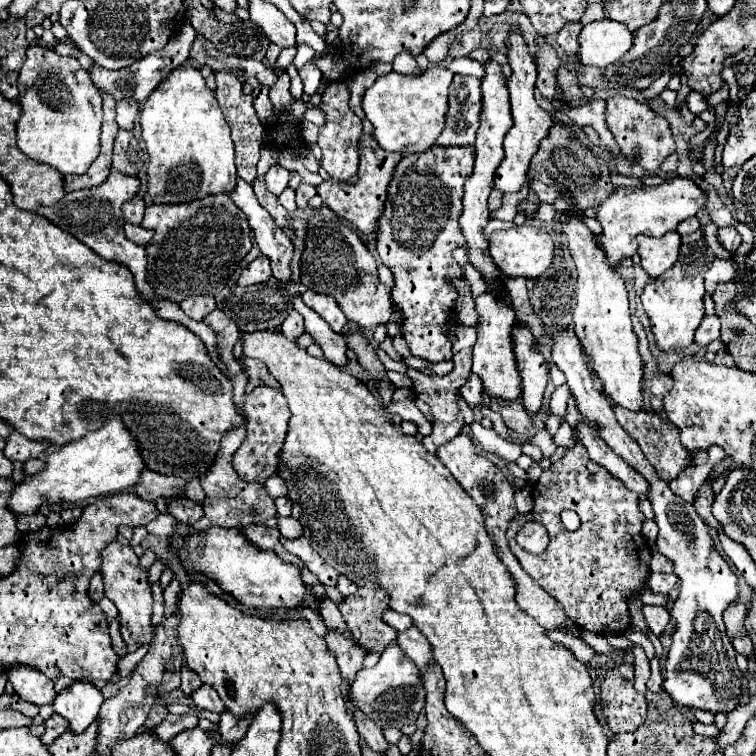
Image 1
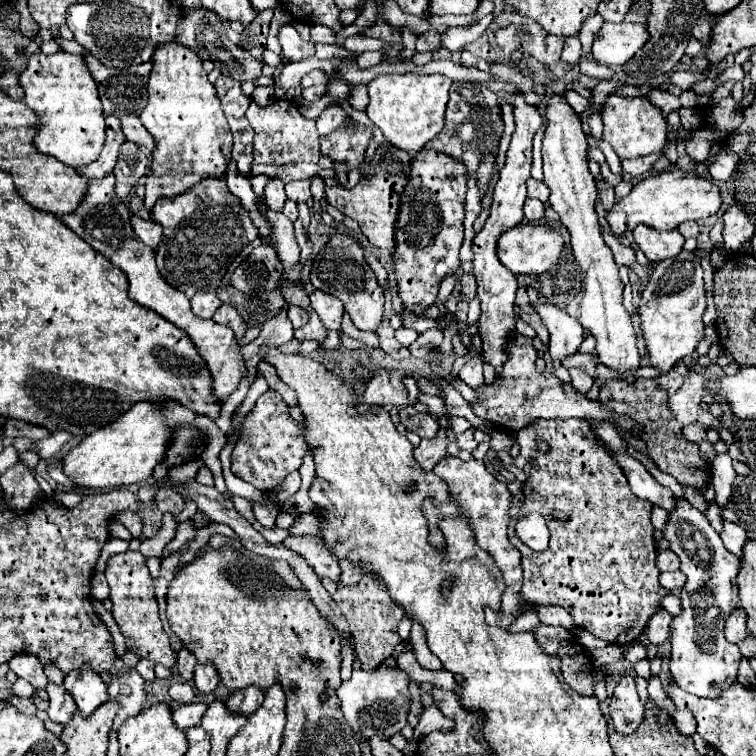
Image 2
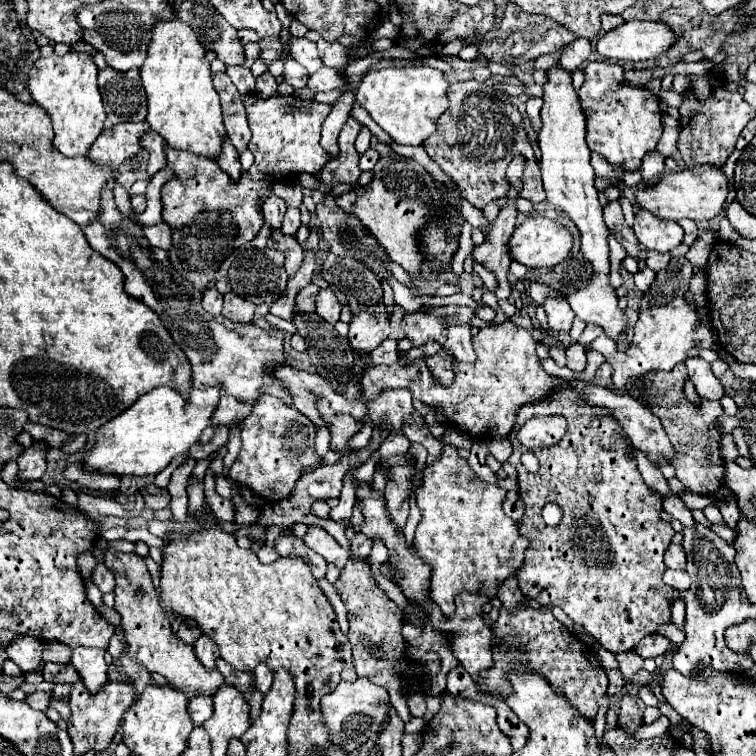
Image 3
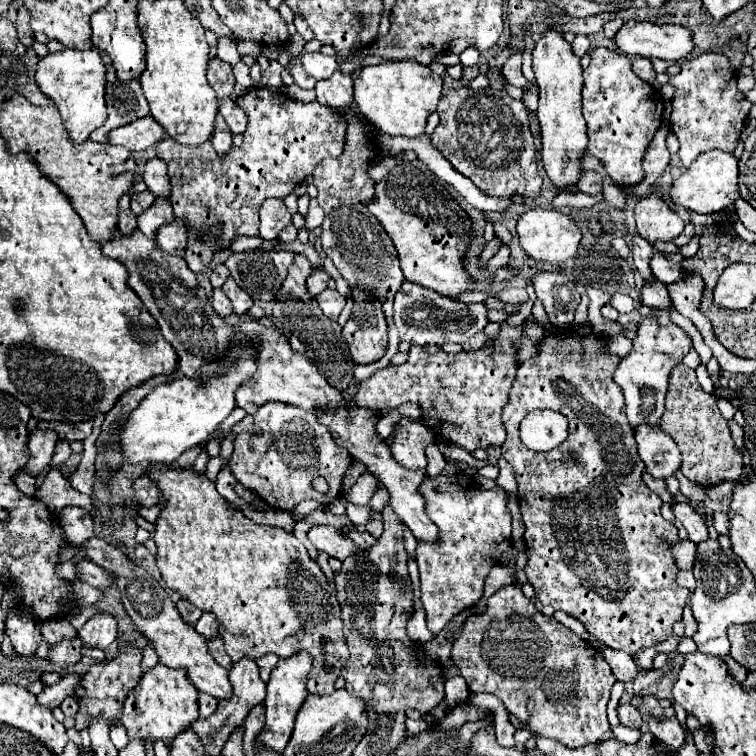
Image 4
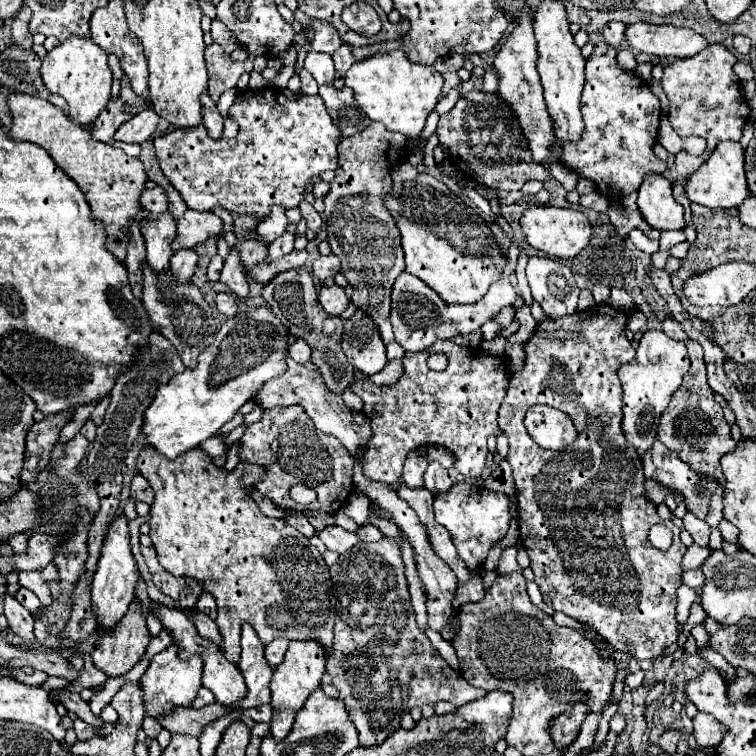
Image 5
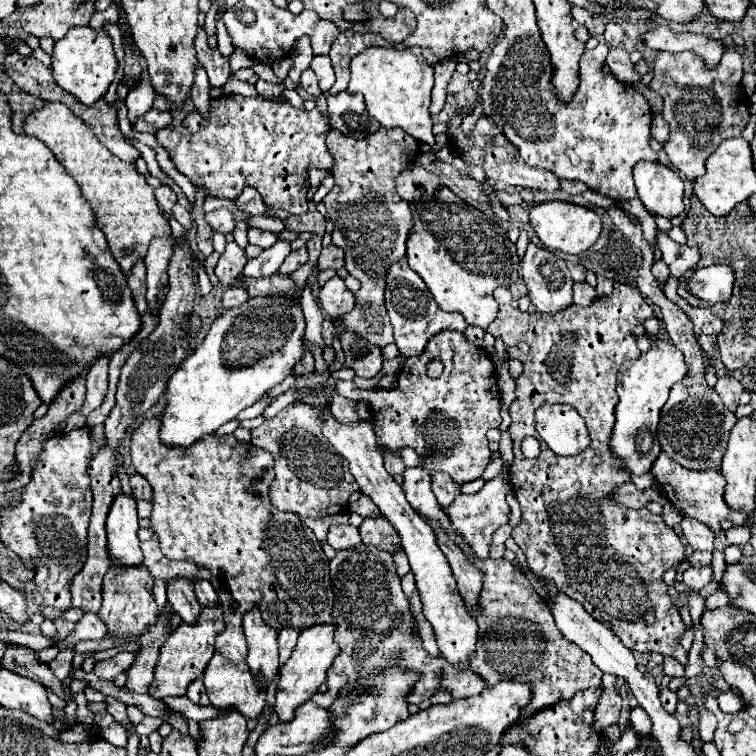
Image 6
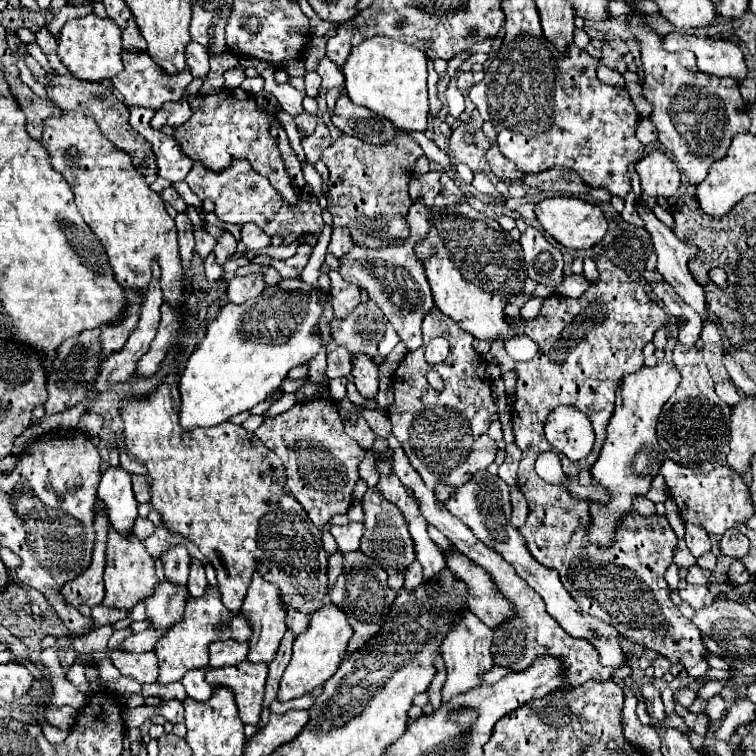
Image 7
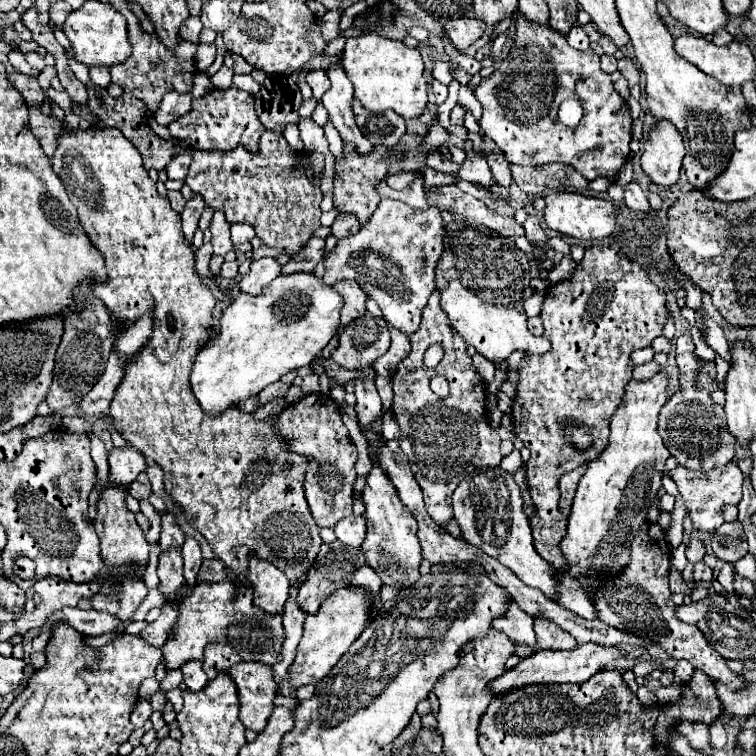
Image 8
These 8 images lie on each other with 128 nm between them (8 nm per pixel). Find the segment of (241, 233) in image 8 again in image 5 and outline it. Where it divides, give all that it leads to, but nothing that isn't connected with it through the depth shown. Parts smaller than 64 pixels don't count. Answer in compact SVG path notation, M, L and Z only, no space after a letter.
M272 206L268 216L264 218L264 222L258 224L258 234L262 236L264 242L272 242L276 240L278 236L282 236L286 232L286 226L288 226L288 218L286 218L286 208L280 208L280 206Z

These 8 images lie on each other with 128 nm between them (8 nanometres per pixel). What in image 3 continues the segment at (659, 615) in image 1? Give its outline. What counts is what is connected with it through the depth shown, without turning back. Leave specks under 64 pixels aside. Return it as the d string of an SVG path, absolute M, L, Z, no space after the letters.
M666 624L664 628L660 628L660 632L658 632L658 634L666 636L674 646L680 646L680 644L682 644L682 640L684 640L684 632L682 632L680 628L676 628L674 624Z

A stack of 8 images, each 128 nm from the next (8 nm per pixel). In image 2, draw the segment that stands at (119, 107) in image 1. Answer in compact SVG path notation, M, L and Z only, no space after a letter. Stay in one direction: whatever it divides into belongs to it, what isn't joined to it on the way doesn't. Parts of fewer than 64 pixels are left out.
M124 116L124 118L120 118L120 128L122 128L126 140L130 140L130 142L134 142L134 144L138 144L138 146L148 148L148 152L154 150L154 146L152 146L154 140L152 140L152 136L146 132L146 128L142 126L142 122L140 122L138 116Z

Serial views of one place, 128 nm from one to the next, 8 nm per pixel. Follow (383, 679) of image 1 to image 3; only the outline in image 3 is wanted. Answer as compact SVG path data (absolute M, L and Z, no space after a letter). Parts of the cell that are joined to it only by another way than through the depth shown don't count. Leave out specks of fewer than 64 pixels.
M356 678L354 682L340 682L334 692L322 698L322 712L334 744L340 744L346 752L360 748L368 738L378 734L380 726L390 714L390 696L384 686L376 686L366 678Z

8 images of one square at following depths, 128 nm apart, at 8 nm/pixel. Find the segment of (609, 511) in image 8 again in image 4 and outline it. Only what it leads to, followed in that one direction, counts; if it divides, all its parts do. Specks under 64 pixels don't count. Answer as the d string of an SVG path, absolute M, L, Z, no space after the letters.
M650 308L652 316L646 316L638 324L636 338L632 340L632 352L620 360L620 366L614 374L614 382L622 388L626 398L626 416L632 426L648 422L656 424L664 414L664 398L668 390L668 376L676 364L692 348L692 338L670 320L666 308Z

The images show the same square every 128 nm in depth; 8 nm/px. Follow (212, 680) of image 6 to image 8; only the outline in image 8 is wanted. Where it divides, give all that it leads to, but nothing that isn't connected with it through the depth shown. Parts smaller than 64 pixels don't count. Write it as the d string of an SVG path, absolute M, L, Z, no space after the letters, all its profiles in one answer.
M240 662L232 666L228 674L238 688L240 722L254 732L262 732L274 710L274 698L278 694L272 668L268 664Z

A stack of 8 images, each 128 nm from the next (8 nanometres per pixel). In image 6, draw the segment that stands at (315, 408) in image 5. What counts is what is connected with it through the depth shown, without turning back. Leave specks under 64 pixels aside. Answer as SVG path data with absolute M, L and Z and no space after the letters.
M310 372L310 374L296 376L296 378L298 378L294 382L294 390L298 392L296 396L300 398L302 404L308 404L320 412L320 416L324 418L322 432L324 432L326 440L334 446L334 450L340 456L344 456L348 460L348 468L350 468L356 484L360 486L360 492L372 498L372 502L380 508L380 512L390 520L390 524L398 532L398 536L402 540L400 544L410 560L410 568L414 572L418 590L420 590L420 598L424 604L424 616L428 618L428 622L434 628L438 650L450 664L454 664L458 668L468 668L468 656L474 652L476 638L478 638L476 620L470 616L470 612L464 606L464 600L456 588L452 570L448 568L448 560L440 552L432 528L408 504L402 486L398 486L394 482L394 478L384 470L384 458L382 458L380 450L376 448L376 436L374 436L372 426L366 420L362 420L360 424L354 424L354 426L344 426L330 414L330 400L324 396L324 386L326 386L328 374Z

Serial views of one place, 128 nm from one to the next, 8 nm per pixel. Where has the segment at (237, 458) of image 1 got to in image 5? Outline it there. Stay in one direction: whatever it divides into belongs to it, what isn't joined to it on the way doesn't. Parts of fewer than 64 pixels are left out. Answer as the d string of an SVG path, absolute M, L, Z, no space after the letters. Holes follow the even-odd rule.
M300 406L264 410L262 420L248 426L238 444L240 444L240 462L258 464L266 468L266 476L258 480L254 488L286 512L318 510L334 514L352 494L354 460L350 452L340 444L340 440L316 432L312 420L308 420L304 408ZM294 484L306 484L308 488L314 488L318 492L318 498L308 506L296 504L290 498L290 488Z

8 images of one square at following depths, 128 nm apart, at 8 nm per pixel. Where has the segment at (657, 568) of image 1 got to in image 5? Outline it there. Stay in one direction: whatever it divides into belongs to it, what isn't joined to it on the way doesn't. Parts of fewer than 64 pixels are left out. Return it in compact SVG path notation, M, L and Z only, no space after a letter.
M698 544L688 546L688 550L686 550L684 558L682 558L682 570L694 570L694 568L700 568L708 554L710 554L710 548L700 548Z

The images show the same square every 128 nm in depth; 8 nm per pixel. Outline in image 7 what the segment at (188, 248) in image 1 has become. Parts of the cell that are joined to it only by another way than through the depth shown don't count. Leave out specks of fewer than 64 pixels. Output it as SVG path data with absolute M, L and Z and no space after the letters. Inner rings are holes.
M222 88L218 94L212 96L196 96L194 100L190 100L190 108L192 108L192 116L182 126L162 128L166 136L176 138L182 152L190 160L200 162L204 168L212 172L222 172L232 166L232 160L244 158L258 174L270 180L272 188L276 188L276 192L282 196L284 202L288 202L290 206L298 204L282 154L278 150L278 142L270 134L270 128L276 120L256 104L252 94L244 92L242 88L234 88L234 90ZM302 112L302 114L298 114L298 118L294 118L294 122L296 122L296 126L298 126L300 138L306 138L306 136L310 136L310 134L314 132L318 120L316 120L316 116Z

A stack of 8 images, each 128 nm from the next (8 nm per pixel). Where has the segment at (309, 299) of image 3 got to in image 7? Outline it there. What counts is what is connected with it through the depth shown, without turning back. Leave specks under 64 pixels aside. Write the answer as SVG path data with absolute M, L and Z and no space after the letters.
M334 228L330 244L328 244L328 252L340 258L340 256L346 256L350 250L352 250L352 238L348 228Z

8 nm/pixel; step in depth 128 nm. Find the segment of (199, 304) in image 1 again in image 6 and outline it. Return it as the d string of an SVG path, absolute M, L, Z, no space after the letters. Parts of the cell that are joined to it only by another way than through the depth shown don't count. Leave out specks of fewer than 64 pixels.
M228 288L222 294L222 306L224 308L234 308L234 306L242 306L248 300L248 292L244 288Z

